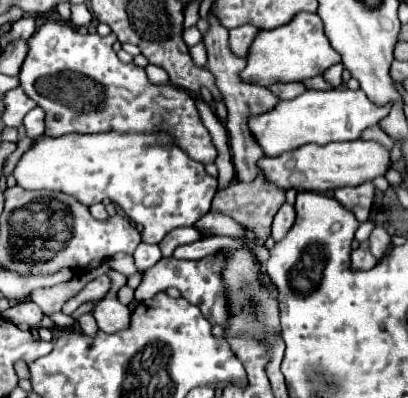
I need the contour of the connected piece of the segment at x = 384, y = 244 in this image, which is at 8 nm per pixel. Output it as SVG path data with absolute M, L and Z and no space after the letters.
M375 226L369 237L369 248L372 255L377 259L381 259L391 242L391 237L382 226Z

